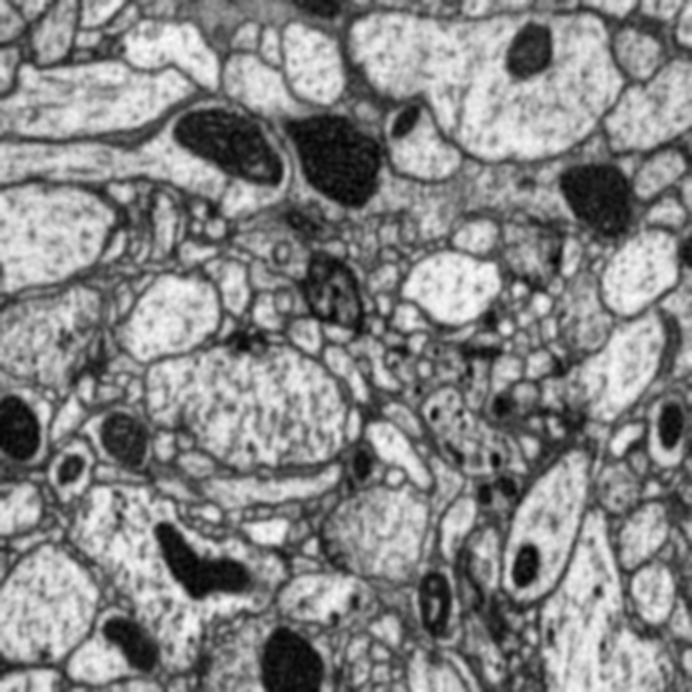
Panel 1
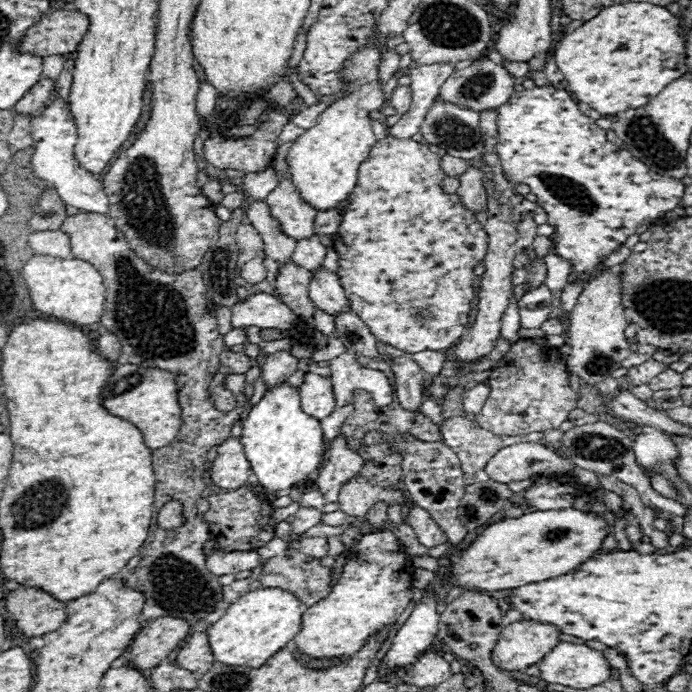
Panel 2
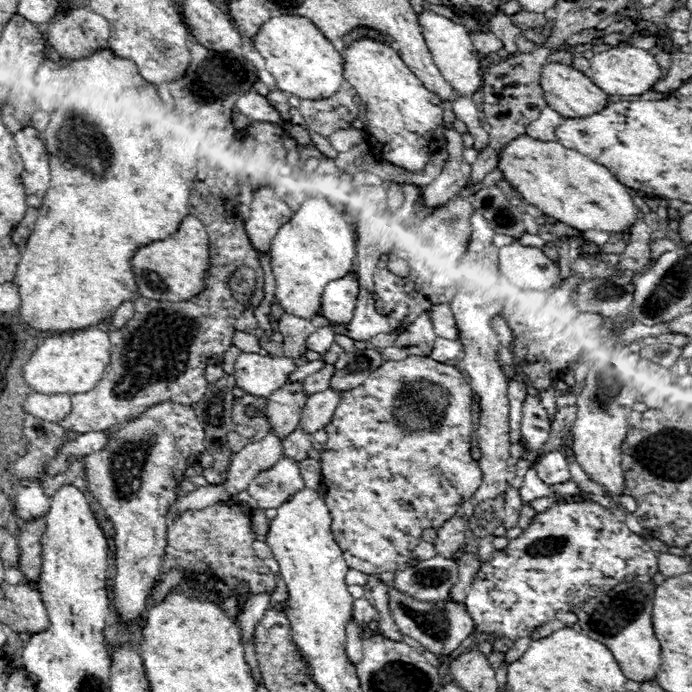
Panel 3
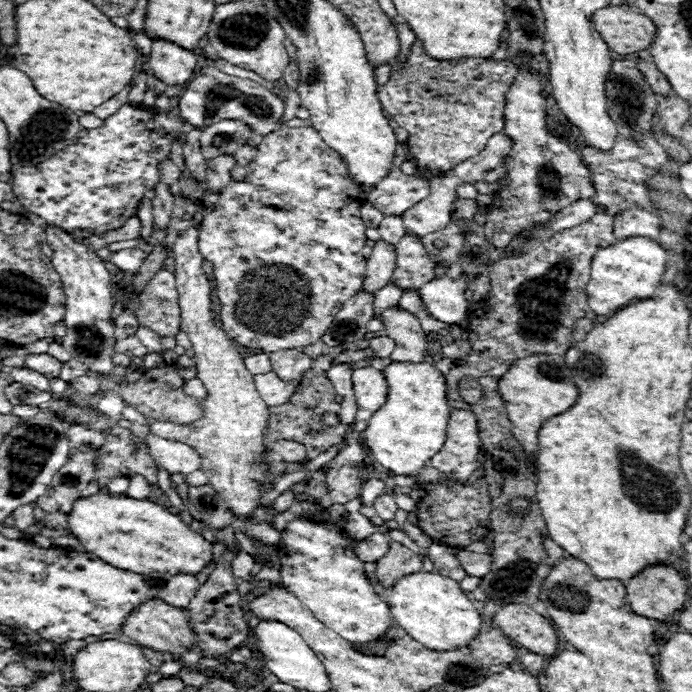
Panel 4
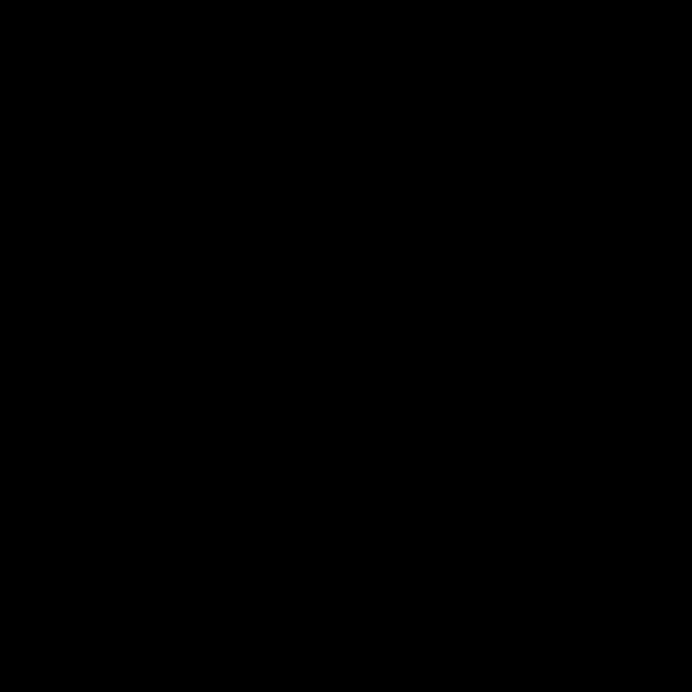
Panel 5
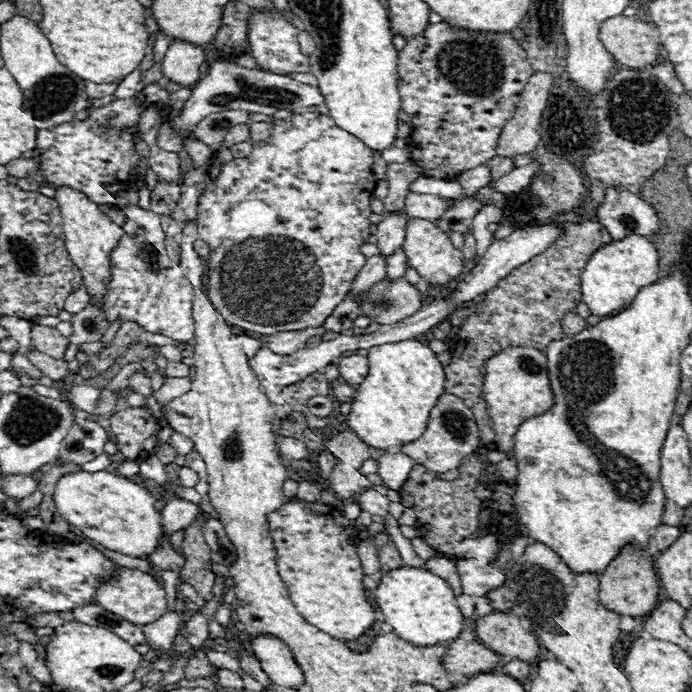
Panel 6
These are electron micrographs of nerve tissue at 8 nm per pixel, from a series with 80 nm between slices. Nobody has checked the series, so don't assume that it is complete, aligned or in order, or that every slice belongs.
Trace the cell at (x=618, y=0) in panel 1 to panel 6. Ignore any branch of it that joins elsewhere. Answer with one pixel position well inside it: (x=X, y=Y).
(x=683, y=570)

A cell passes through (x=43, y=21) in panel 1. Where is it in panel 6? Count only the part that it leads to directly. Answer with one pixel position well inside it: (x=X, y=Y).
(x=634, y=44)

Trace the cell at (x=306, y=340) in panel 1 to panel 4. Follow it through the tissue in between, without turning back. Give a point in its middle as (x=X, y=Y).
(x=380, y=268)

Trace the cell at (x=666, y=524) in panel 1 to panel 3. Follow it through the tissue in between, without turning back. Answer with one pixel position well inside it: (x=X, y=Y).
(x=572, y=93)

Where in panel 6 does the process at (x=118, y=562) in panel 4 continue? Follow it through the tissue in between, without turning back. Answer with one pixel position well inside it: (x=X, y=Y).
(x=120, y=516)

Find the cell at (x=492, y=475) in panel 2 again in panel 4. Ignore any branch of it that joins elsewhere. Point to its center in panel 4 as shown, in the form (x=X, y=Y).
(x=176, y=457)

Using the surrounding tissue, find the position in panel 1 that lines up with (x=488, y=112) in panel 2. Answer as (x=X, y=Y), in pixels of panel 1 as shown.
(x=104, y=475)

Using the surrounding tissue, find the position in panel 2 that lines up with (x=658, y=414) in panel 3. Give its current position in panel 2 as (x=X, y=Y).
(x=653, y=337)

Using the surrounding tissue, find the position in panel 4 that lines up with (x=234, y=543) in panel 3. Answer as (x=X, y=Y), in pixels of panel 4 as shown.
(x=430, y=134)

